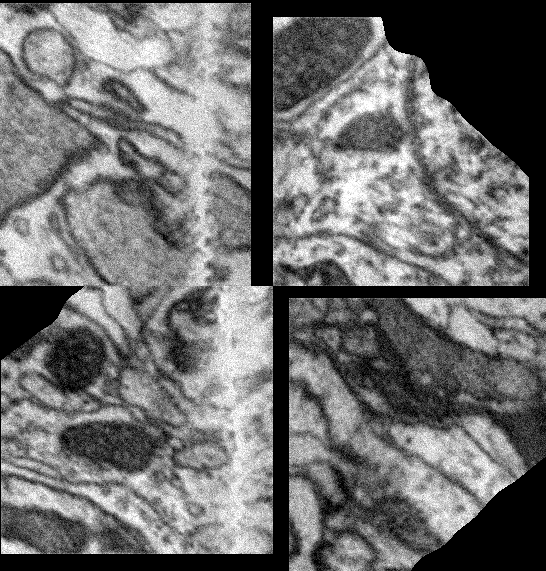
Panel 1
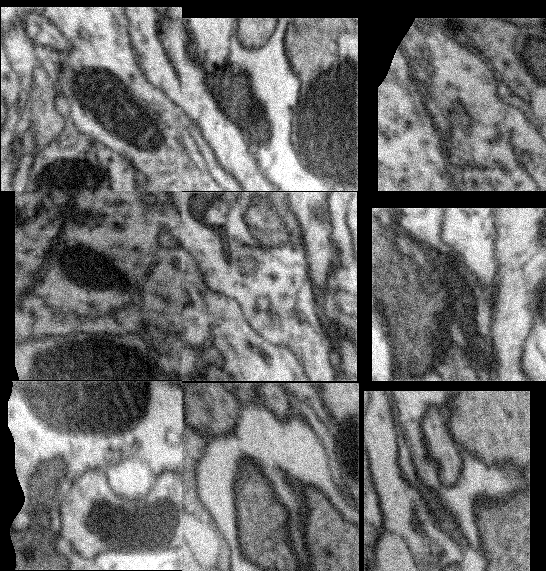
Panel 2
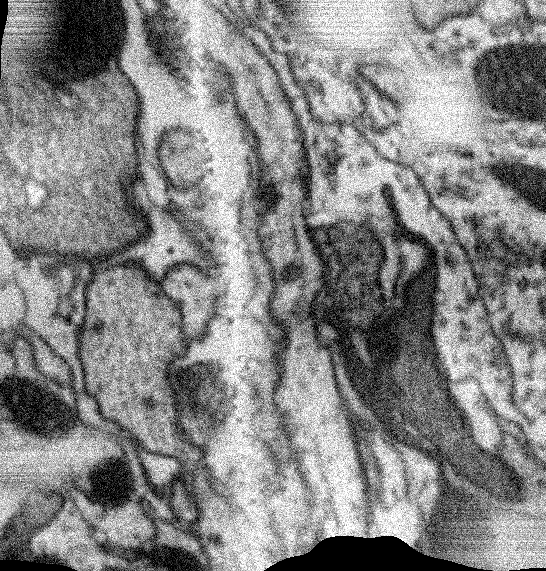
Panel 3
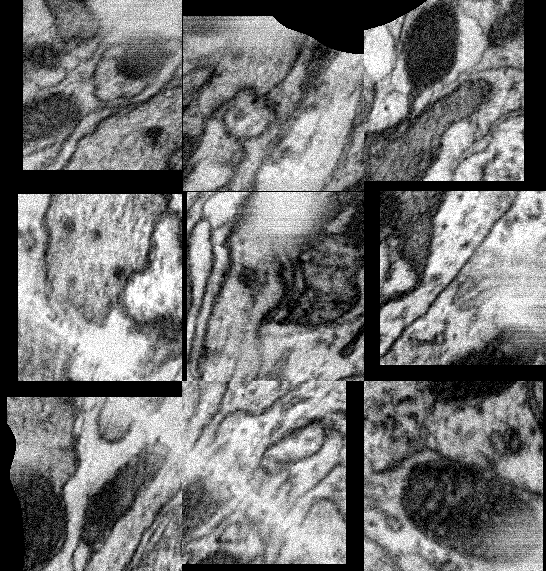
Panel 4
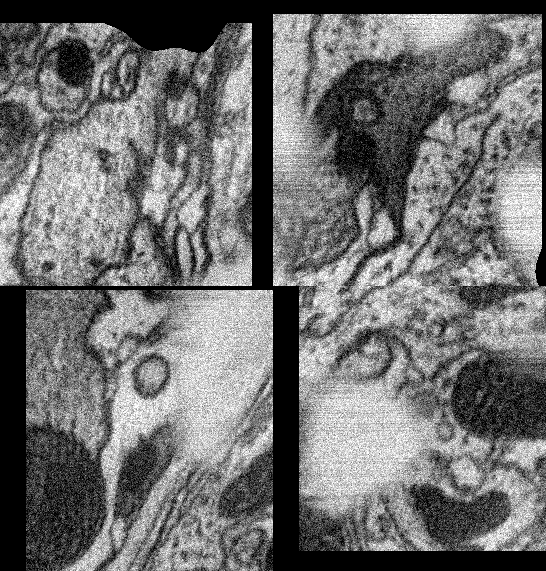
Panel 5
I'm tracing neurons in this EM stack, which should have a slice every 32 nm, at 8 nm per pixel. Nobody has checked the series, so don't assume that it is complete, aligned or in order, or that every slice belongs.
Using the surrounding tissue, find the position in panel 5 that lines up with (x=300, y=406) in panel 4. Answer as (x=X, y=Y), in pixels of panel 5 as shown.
(x=362, y=320)

